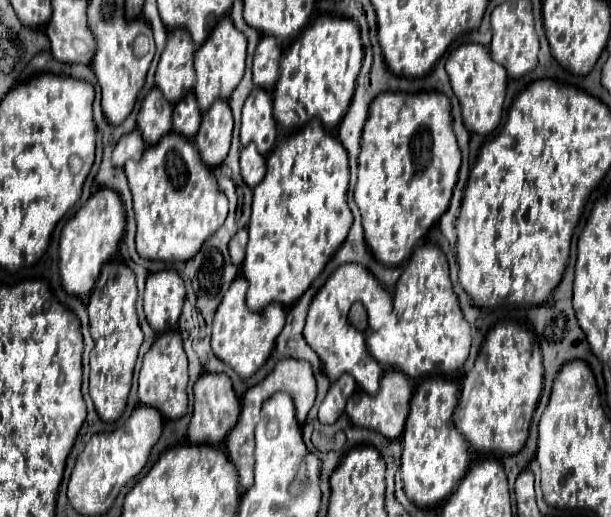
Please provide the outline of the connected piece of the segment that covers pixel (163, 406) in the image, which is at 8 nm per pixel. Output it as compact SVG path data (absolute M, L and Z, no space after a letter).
M177 331L161 333L151 349L143 357L143 367L139 371L139 401L143 405L155 407L165 419L181 419L187 413L187 355L183 351L183 341Z

